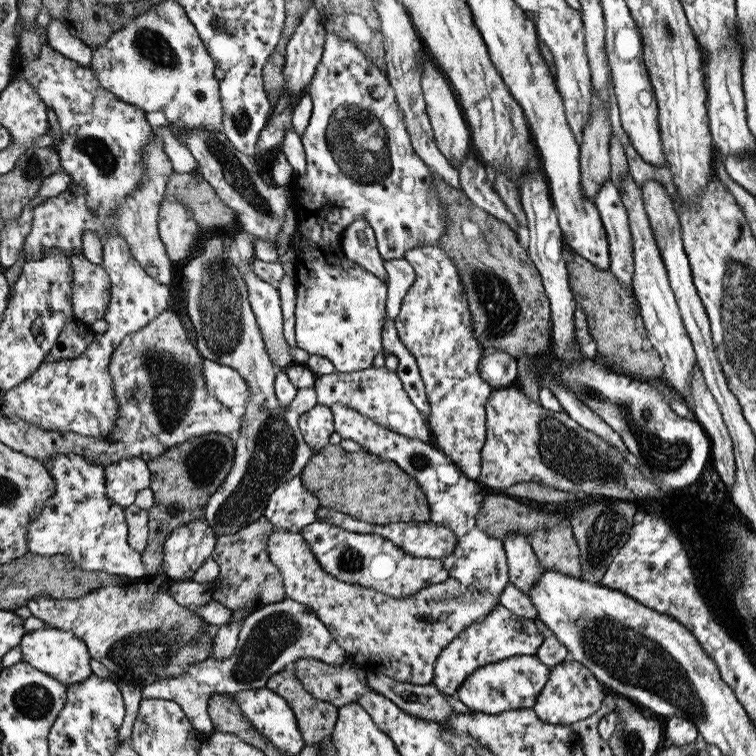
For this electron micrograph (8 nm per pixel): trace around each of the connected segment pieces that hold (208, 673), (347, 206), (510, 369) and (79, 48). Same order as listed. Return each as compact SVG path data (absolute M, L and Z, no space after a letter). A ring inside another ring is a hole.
M289 598L265 604L259 610L251 612L251 616L245 618L237 638L239 638L237 648L229 658L225 660L207 658L203 662L191 664L183 676L159 678L147 682L141 686L143 688L141 696L153 700L177 702L183 708L195 732L201 734L203 736L201 740L205 742L207 736L211 736L213 732L213 722L205 716L205 706L211 692L235 696L237 692L265 688L269 678L273 678L277 672L283 672L285 668L291 668L297 660L305 658L315 658L331 666L341 666L343 662L351 660L351 656L335 642L331 630L317 618L317 614L309 610L305 604Z
M327 32L327 38L325 38L325 48L323 48L323 58L321 62L317 64L317 70L307 86L307 94L309 94L309 100L313 104L313 114L311 114L311 122L309 126L305 128L303 132L303 148L305 148L305 158L307 158L307 168L305 168L305 176L299 176L299 174L293 174L291 178L291 186L293 186L293 194L295 194L295 200L293 200L293 208L297 208L297 230L299 230L299 236L301 236L301 250L297 250L297 264L295 264L295 346L303 348L309 356L323 356L325 360L329 360L335 368L335 372L339 374L353 374L353 372L361 372L361 370L367 370L367 368L373 368L373 360L383 352L383 328L385 328L385 320L387 320L387 282L379 280L375 274L367 272L365 268L361 268L359 264L355 262L349 262L345 260L345 254L341 250L341 232L357 218L365 218L373 232L375 232L375 240L377 240L377 250L381 254L383 260L391 260L391 258L403 258L405 252L409 252L411 248L417 248L417 246L435 246L447 232L447 224L449 224L449 212L445 208L445 202L441 202L439 198L439 192L437 192L437 184L435 184L435 176L433 172L429 170L429 166L417 156L417 152L413 150L413 144L411 144L411 136L407 132L407 124L405 124L405 116L399 108L399 102L397 102L397 96L395 96L395 88L391 86L389 78L385 72L381 72L375 64L369 62L369 58L365 58L365 52L361 52L355 44L347 42L347 40L341 40L337 38L335 34L329 34ZM331 258L337 258L339 264L329 264Z
M489 352L479 362L479 376L495 390L517 386L517 358L507 352Z
M53 18L47 26L47 40L49 40L49 48L57 50L59 54L67 56L69 60L77 62L79 66L89 66L91 58L93 58L93 48L89 48L83 40L77 40L69 34L67 26L63 24L63 20Z

